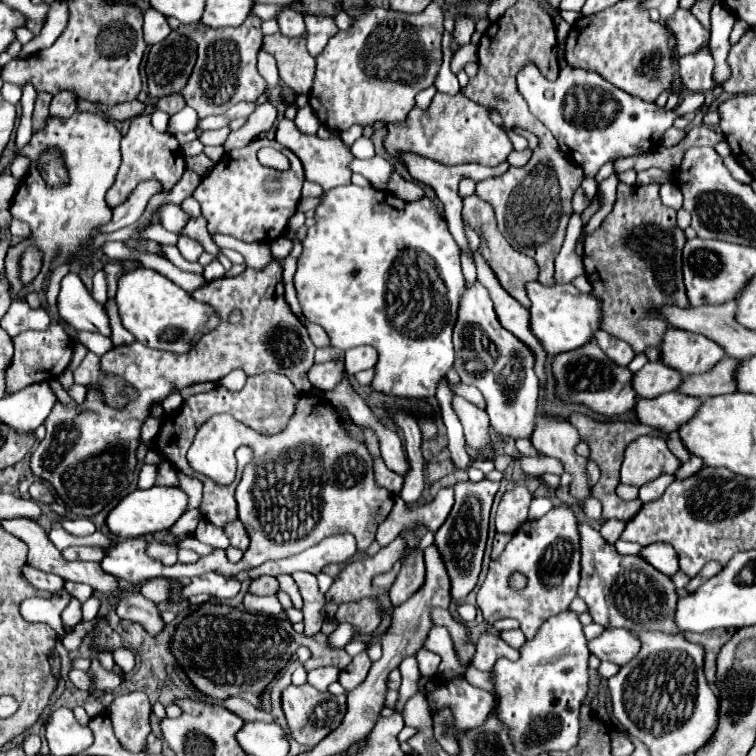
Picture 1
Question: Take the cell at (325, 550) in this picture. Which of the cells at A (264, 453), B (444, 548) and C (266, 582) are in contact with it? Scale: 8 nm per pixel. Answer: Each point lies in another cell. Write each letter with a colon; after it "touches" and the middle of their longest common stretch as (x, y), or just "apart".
A: touches (301, 552)
B: apart
C: touches (265, 574)

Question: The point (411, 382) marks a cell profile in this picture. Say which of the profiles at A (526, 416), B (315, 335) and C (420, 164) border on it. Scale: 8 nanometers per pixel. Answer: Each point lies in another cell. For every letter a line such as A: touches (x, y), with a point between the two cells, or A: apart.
A: touches (455, 325)
B: touches (321, 327)
C: touches (450, 232)

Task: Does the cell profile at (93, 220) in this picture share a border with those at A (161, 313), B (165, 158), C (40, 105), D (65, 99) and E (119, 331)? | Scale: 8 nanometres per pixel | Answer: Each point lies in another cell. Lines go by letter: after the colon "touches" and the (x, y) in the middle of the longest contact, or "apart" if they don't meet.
A: apart
B: touches (115, 176)
C: touches (43, 125)
D: touches (62, 118)
E: apart

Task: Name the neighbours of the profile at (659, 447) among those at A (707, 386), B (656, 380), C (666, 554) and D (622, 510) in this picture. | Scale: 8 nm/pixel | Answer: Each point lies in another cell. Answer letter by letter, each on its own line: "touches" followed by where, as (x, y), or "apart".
A: apart
B: apart
C: apart
D: touches (630, 443)

